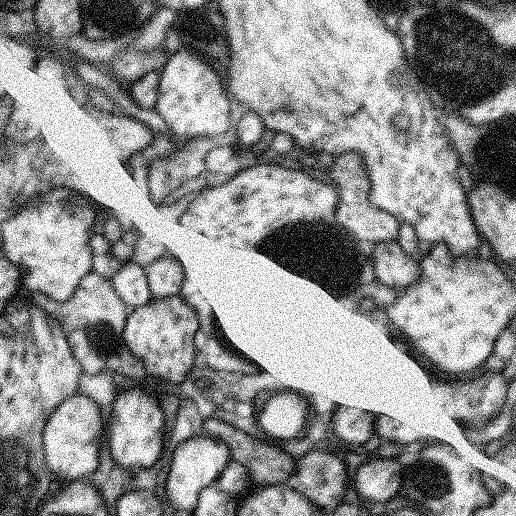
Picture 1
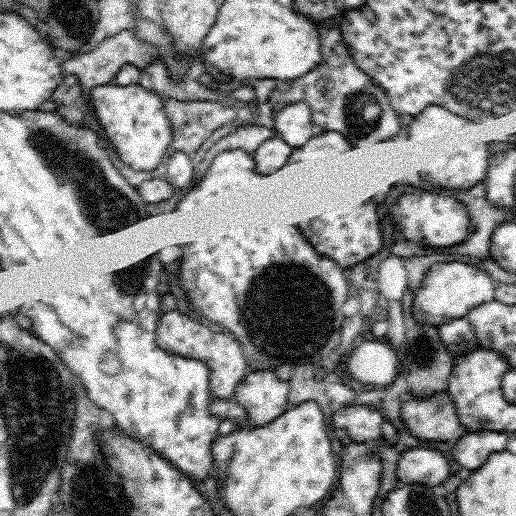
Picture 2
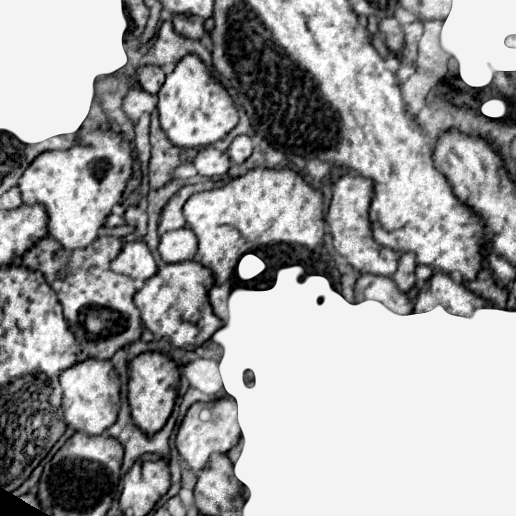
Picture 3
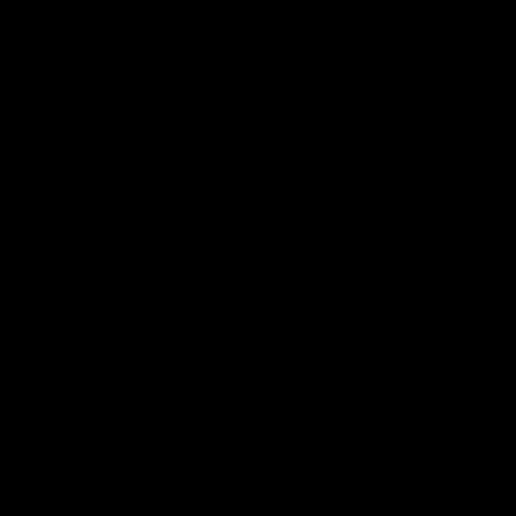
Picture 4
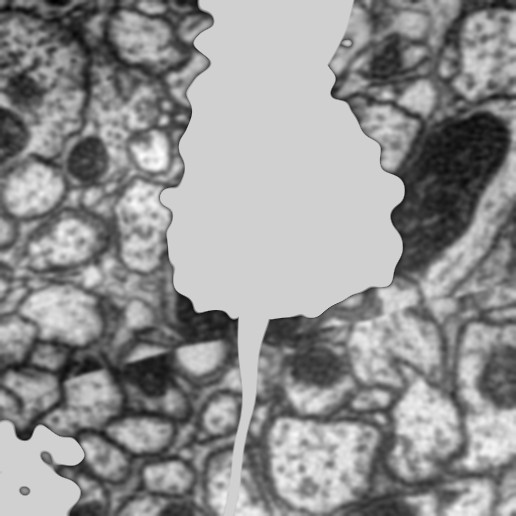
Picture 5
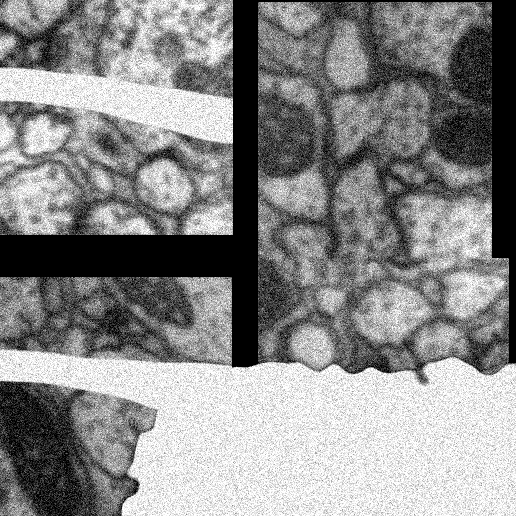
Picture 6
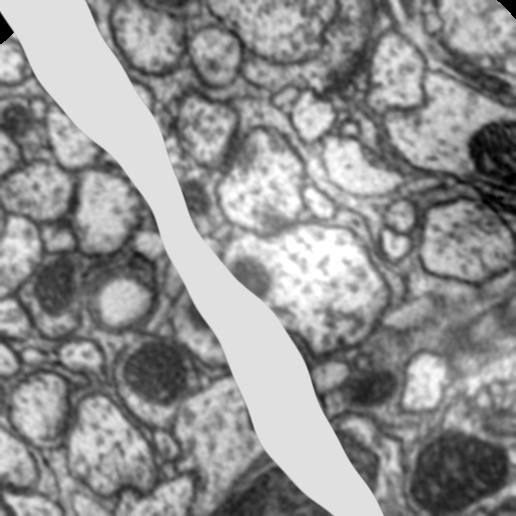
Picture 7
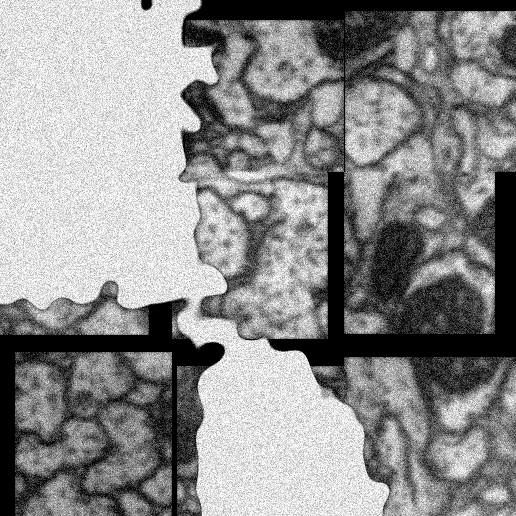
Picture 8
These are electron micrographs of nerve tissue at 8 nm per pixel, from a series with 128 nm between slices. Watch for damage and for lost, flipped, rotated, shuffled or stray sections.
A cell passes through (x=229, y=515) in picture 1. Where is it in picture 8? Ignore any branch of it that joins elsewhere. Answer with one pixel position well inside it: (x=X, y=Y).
(x=101, y=375)

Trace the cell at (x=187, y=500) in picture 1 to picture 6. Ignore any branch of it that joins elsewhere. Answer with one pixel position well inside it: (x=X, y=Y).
(x=386, y=316)

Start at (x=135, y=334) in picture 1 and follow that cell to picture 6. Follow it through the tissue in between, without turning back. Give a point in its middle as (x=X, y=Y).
(x=30, y=203)

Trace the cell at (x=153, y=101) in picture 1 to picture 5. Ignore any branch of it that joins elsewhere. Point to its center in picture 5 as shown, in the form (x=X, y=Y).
(x=382, y=94)

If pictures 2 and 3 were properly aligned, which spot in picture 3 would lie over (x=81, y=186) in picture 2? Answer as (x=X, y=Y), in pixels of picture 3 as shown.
(x=270, y=81)

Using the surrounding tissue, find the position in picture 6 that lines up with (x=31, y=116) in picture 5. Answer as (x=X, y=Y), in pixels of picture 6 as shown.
(x=165, y=71)

